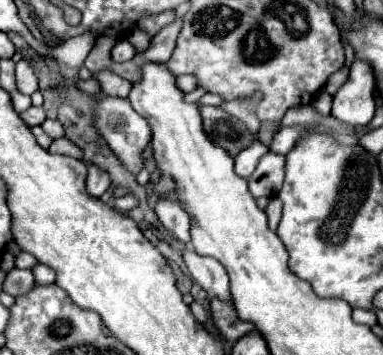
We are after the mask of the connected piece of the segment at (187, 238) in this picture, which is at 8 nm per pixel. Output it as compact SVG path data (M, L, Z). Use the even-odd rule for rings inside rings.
M161 198L155 206L155 214L159 218L159 222L171 232L175 234L181 242L189 244L191 242L191 220L189 214L181 208L179 202L171 200L171 198Z

